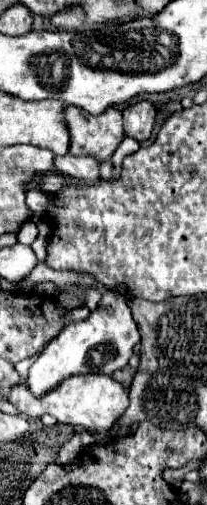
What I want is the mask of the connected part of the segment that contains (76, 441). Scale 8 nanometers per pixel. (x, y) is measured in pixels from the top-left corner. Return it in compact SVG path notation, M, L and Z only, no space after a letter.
M75 432L75 436L67 444L63 444L59 448L59 452L57 452L57 464L69 466L69 464L73 464L77 460L79 454L81 454L81 434Z

